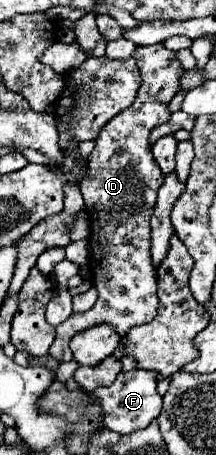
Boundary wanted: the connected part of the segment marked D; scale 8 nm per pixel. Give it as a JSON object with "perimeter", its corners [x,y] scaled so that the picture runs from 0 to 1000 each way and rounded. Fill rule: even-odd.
{"perimeter":[[[755,97],[644,101],[644,105],[625,105],[616,127],[634,132],[634,149],[653,158],[653,189],[634,198],[634,215],[588,242],[569,242],[532,259],[514,259],[486,273],[486,281],[458,290],[458,299],[440,308],[440,325],[403,347],[403,369],[412,369],[403,387],[375,404],[375,422],[384,422],[394,453],[403,453],[394,466],[421,488],[421,519],[412,519],[421,576],[412,576],[412,585],[421,585],[421,602],[431,602],[431,629],[449,629],[449,637],[458,637],[458,655],[421,681],[329,690],[301,708],[282,708],[264,716],[264,738],[227,765],[227,778],[273,796],[338,791],[319,747],[347,734],[366,734],[375,725],[403,725],[403,721],[458,716],[458,712],[523,712],[542,734],[560,743],[579,743],[579,734],[616,716],[681,712],[727,690],[736,664],[727,664],[727,611],[708,598],[718,589],[699,580],[699,558],[690,558],[690,541],[699,541],[690,479],[708,470],[727,418],[755,404],[755,382],[745,382],[745,369],[727,365],[727,356],[708,356],[708,338],[690,330],[690,290],[708,286],[708,277],[736,277],[782,264],[782,255],[792,255],[782,224],[838,198],[838,167],[856,154],[819,136],[810,114],[773,110]]]}

